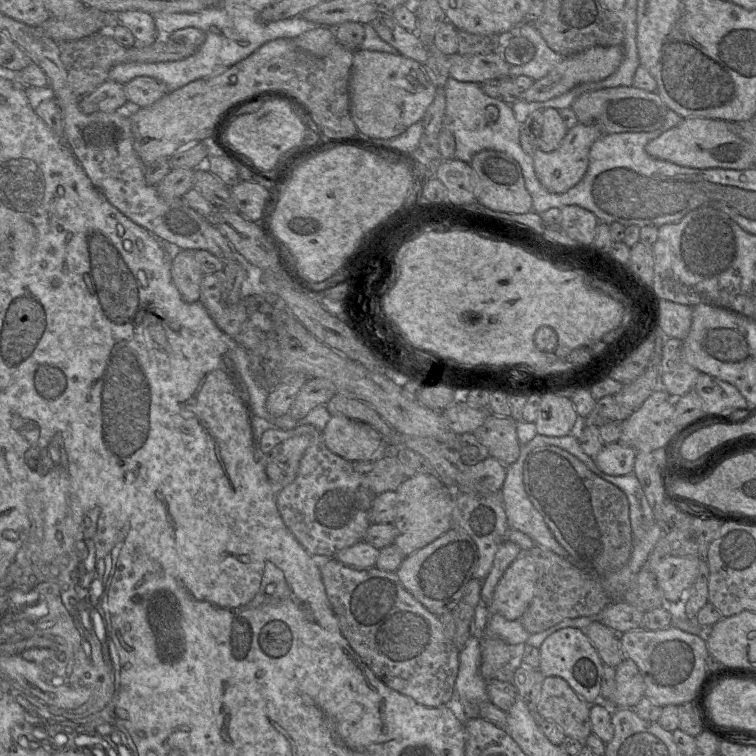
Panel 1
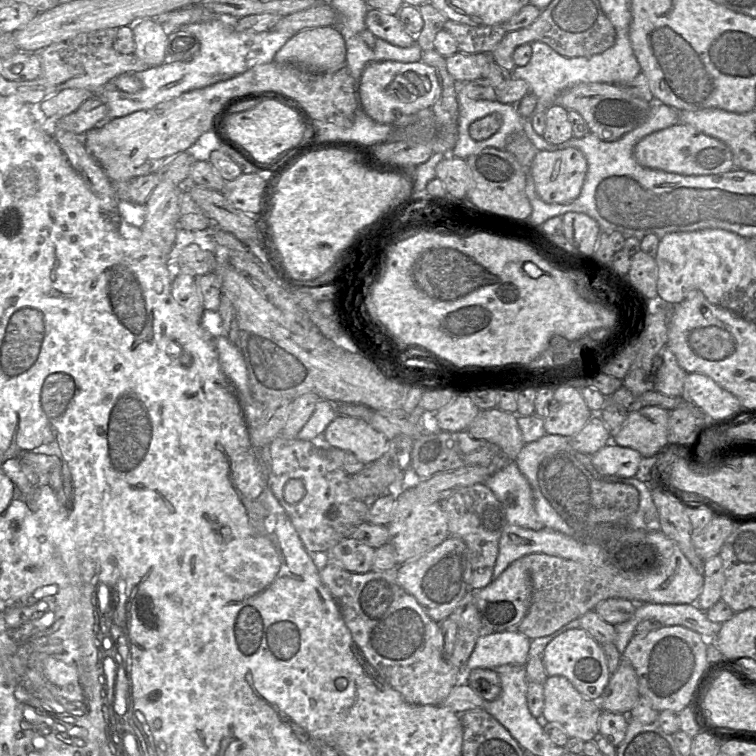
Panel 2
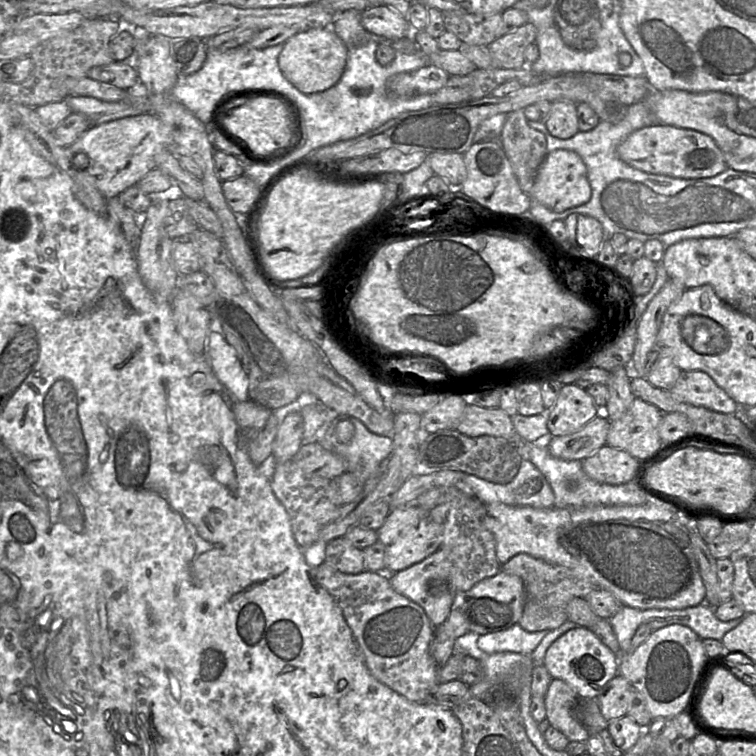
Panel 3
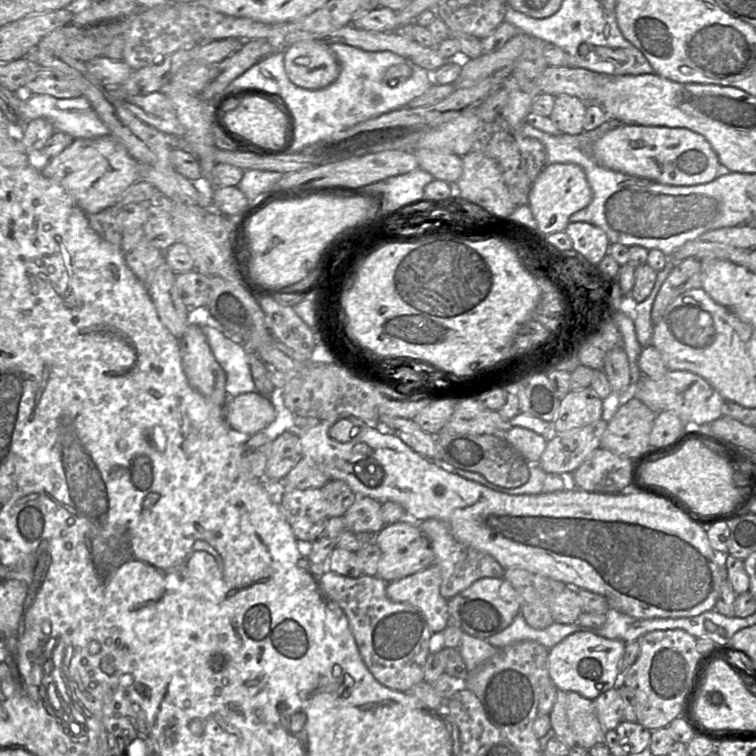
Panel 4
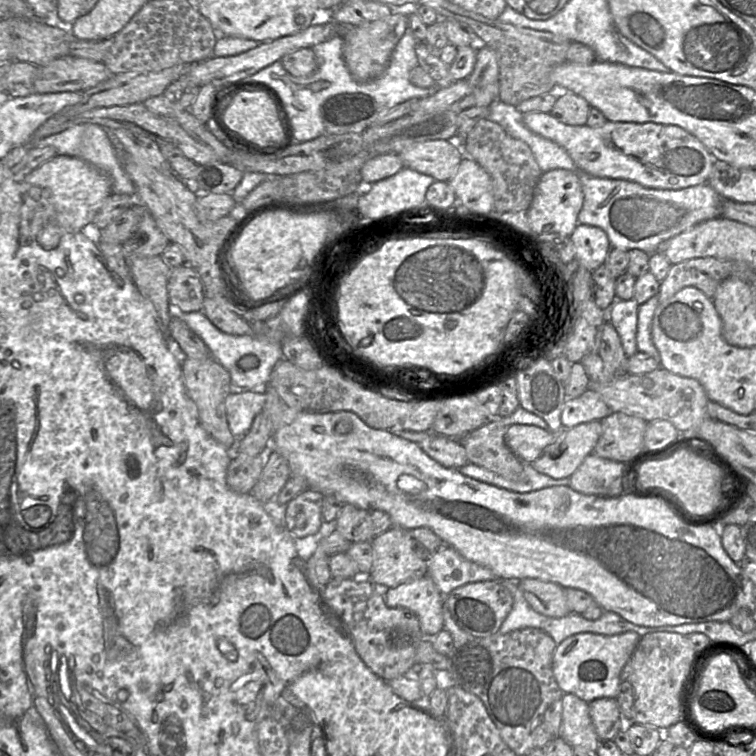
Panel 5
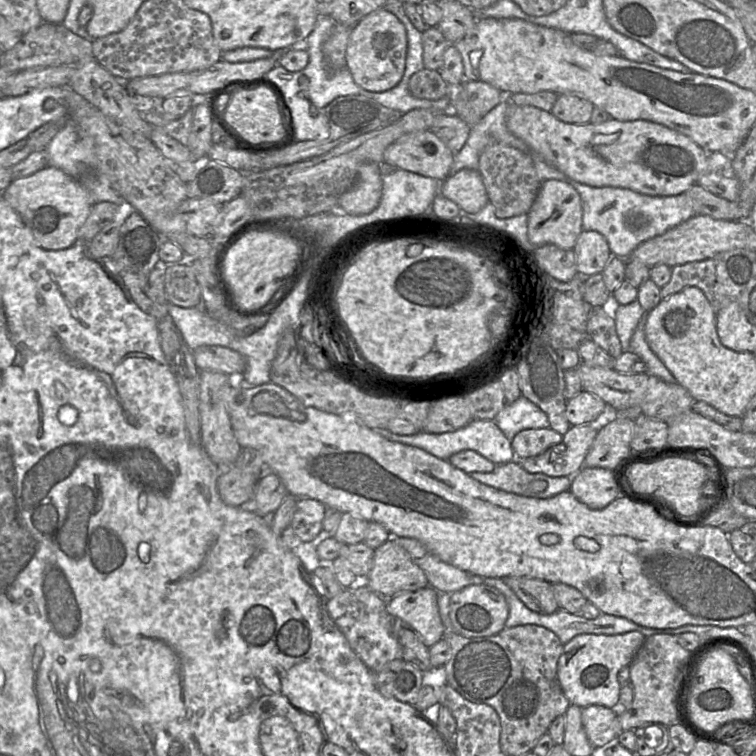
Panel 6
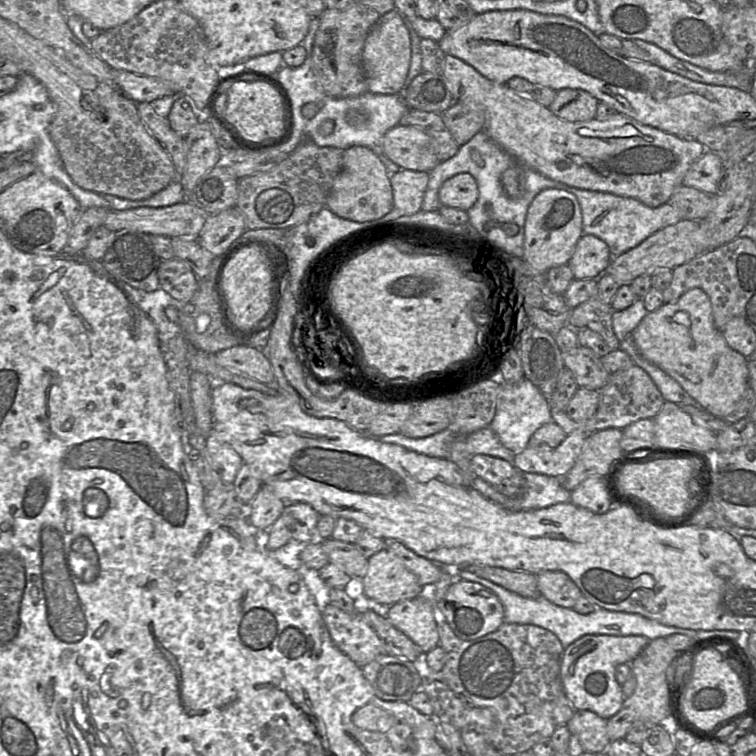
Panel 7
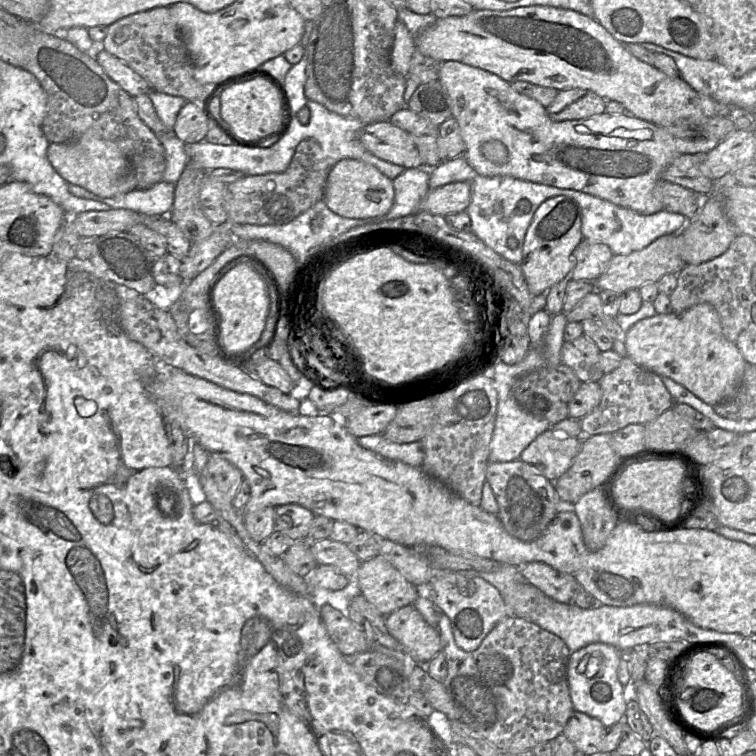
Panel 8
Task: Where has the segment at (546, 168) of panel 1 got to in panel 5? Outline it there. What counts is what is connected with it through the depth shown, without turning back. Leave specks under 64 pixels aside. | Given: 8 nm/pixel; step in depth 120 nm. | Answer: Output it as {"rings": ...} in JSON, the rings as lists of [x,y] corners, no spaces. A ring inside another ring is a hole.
{"rings":[[[566,169],[543,172],[527,210],[529,226],[536,234],[557,233],[562,236],[571,236],[578,224],[578,214],[583,202],[582,186],[576,173]]]}

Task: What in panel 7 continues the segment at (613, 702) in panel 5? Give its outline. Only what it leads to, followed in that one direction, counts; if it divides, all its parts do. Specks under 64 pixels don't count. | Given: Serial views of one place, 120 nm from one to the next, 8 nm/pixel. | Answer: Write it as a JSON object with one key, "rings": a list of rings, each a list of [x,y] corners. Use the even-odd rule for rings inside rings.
{"rings":[[[575,710],[566,725],[569,733],[578,738],[584,751],[605,752],[605,747],[610,743],[607,719],[590,710]]]}

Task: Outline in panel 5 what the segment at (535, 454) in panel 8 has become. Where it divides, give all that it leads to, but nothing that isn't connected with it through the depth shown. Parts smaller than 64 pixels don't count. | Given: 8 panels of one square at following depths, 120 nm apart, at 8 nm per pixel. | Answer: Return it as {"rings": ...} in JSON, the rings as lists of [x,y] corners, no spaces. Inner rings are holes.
{"rings":[[[601,421],[581,423],[571,428],[562,426],[556,440],[545,447],[538,459],[528,464],[554,479],[570,478],[583,460],[593,453],[601,433]]]}

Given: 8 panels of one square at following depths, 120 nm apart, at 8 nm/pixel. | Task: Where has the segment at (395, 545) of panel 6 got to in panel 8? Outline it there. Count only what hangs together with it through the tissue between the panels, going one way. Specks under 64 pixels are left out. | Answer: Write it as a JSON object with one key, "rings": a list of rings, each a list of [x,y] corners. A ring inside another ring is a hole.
{"rings":[[[381,555],[362,561],[353,580],[360,593],[383,616],[413,604],[419,597],[418,587]]]}

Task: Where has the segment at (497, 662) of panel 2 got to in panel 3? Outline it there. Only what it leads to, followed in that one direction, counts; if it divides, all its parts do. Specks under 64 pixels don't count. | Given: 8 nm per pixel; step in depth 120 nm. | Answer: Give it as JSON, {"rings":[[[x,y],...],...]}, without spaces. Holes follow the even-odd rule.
{"rings":[[[517,623],[505,631],[481,635],[477,646],[486,654],[514,652],[531,655],[548,632],[527,632]]]}

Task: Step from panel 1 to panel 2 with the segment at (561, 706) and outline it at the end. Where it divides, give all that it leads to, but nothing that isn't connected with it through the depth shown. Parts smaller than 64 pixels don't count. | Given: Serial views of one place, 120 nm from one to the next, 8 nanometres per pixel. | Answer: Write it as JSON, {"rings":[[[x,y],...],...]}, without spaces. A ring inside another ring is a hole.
{"rings":[[[564,676],[548,677],[544,683],[543,716],[548,722],[559,725],[569,738],[591,741],[599,732],[599,717],[603,709],[598,702],[585,698]]]}

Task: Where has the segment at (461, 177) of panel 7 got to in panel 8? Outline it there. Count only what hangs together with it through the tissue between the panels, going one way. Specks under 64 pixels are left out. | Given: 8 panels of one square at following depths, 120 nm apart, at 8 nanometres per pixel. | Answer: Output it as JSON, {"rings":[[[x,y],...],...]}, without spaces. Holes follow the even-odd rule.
{"rings":[[[452,182],[429,190],[422,202],[422,209],[430,213],[446,216],[466,211],[472,196],[470,182]]]}

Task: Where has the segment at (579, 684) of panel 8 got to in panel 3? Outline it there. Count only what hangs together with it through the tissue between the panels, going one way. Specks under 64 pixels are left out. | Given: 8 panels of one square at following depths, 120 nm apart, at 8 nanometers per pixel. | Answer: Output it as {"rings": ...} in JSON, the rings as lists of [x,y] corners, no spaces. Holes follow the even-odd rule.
{"rings":[[[586,627],[571,629],[548,648],[543,665],[553,679],[563,680],[580,699],[597,699],[604,686],[619,672],[619,656]]]}

